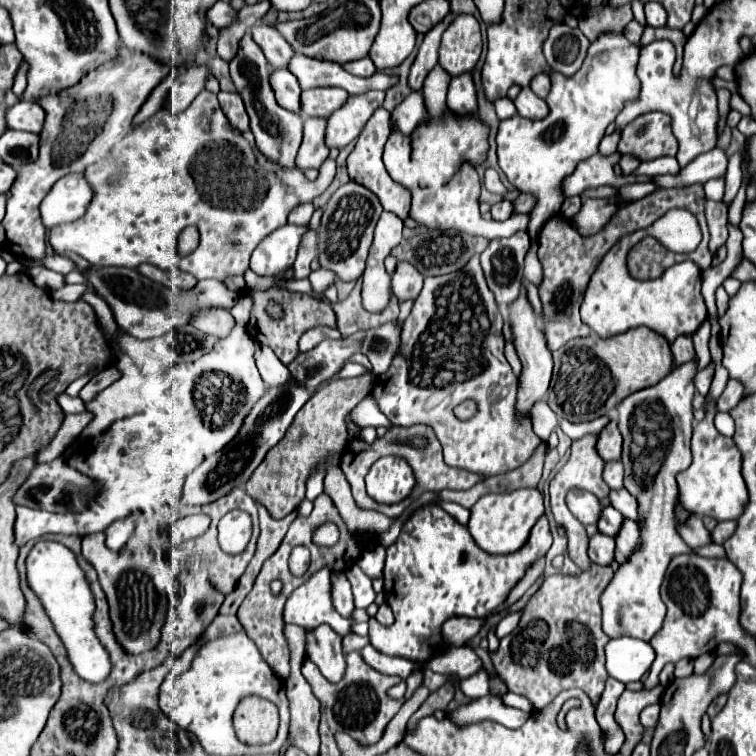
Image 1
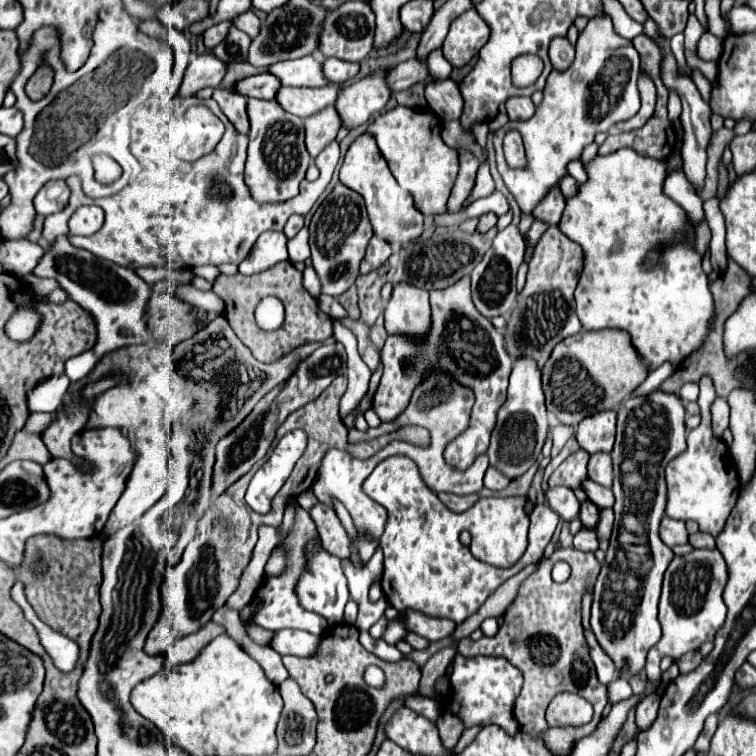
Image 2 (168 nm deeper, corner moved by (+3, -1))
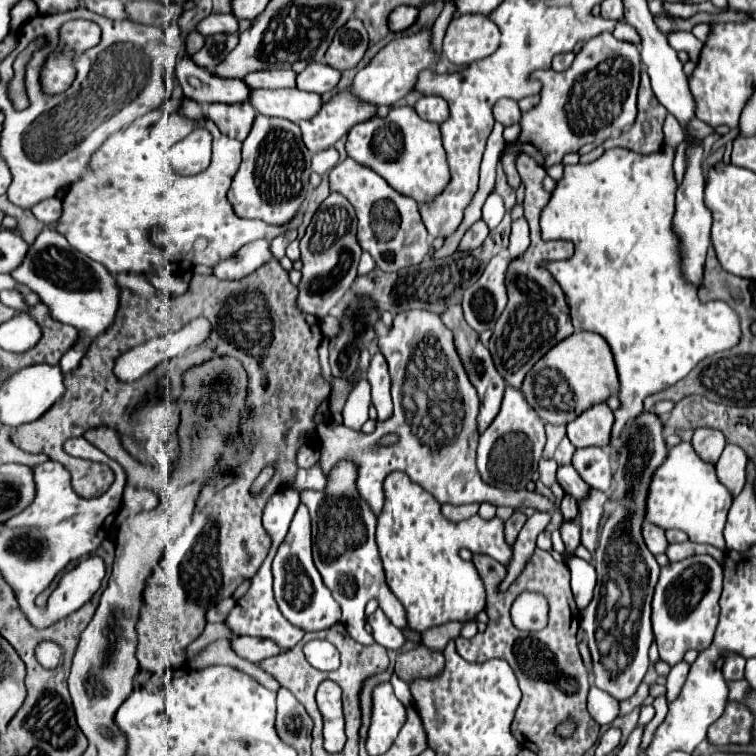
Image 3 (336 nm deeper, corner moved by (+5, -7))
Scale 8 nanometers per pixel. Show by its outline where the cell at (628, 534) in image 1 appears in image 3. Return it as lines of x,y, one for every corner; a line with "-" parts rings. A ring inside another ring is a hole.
591,490
591,496
579,504
579,524
581,524
581,544
593,554
597,540
599,540
599,528
601,518
605,512
607,494

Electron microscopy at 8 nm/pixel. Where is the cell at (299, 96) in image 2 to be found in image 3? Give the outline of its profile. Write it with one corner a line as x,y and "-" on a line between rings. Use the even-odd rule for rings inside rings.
279,88
279,90
251,90
251,104
257,108
257,112
265,116
285,118
299,124
301,120
313,118
315,112
321,110
323,100
315,92

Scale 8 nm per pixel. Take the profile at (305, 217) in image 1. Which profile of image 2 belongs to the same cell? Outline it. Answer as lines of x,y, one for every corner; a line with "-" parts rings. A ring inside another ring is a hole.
291,216
289,220
287,220
287,224
285,224
285,228
283,228
283,234
287,236
287,238
293,238
299,230
303,228
303,216

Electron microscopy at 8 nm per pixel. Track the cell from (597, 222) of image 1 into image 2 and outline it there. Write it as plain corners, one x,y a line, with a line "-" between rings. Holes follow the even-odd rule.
621,148
607,156
595,156
583,166
587,172
587,182
579,186
575,196
567,198
559,222
559,230
573,242
579,242
585,254
575,290
577,316
585,330
619,328
629,332
633,346
649,372
665,362
679,366
685,358
689,358
689,354
697,352
705,344
709,330
713,330
715,304
709,292
707,274
701,268
701,256
695,250
695,232
687,224
687,214
663,192
667,162
-
651,250
659,250
659,260
649,268
645,258

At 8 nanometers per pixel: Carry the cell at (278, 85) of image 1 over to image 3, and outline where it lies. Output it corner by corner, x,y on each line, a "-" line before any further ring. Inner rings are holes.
181,58
177,62
175,74
183,88
183,96
195,102
241,104
251,96
251,88
245,80
223,80
211,76
209,70
195,66
191,58

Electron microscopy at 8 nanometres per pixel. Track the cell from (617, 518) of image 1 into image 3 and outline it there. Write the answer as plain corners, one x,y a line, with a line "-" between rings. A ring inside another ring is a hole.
565,496
561,506
559,506
563,518
569,522
569,520
575,520
579,516
579,502
573,498
573,496

